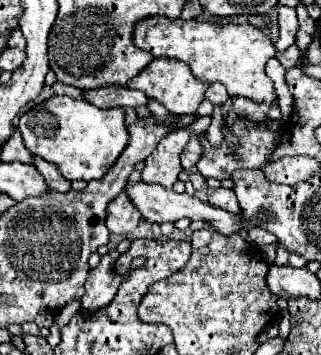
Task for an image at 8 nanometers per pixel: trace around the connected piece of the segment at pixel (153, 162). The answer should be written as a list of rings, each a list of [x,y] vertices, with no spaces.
[[[181,128],[175,132],[169,132],[163,140],[159,140],[157,148],[147,156],[145,168],[141,172],[141,180],[147,184],[159,184],[163,188],[173,188],[177,182],[177,174],[183,170],[179,162],[179,154],[185,148],[191,134],[197,134],[199,130],[193,128]]]

